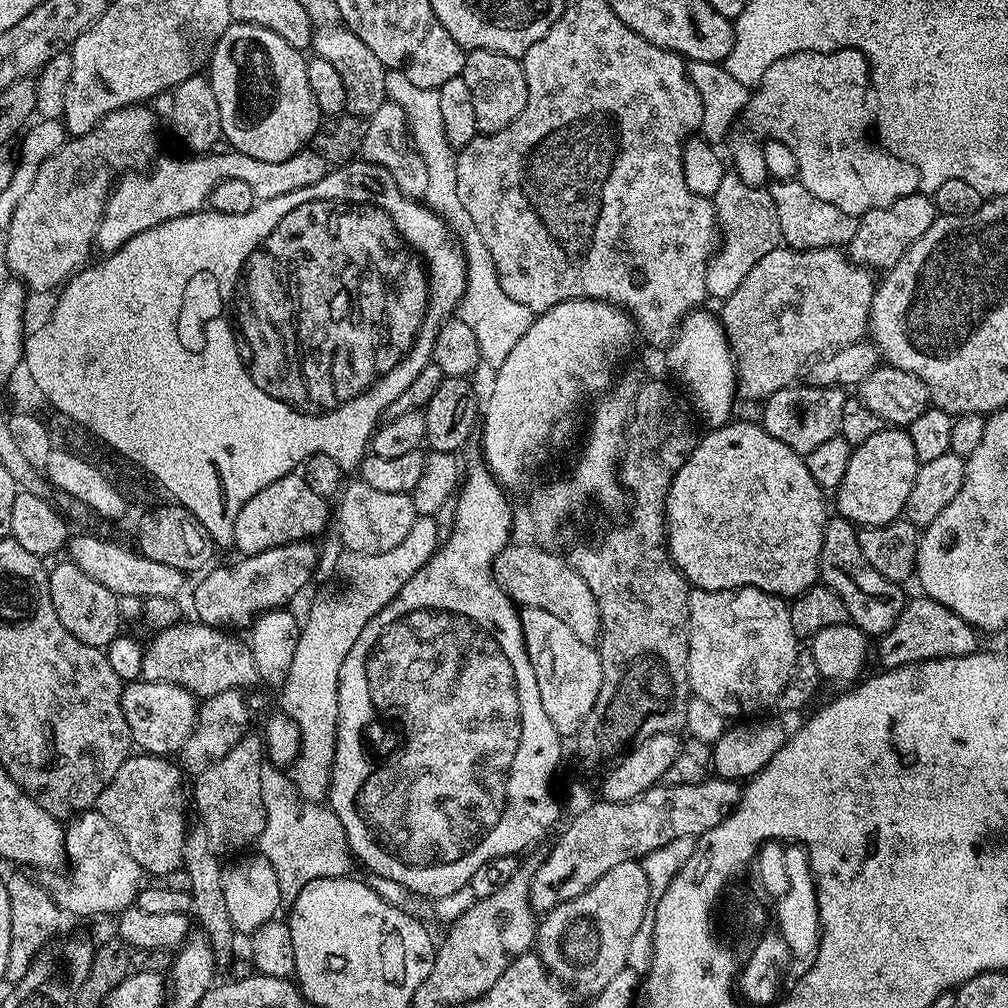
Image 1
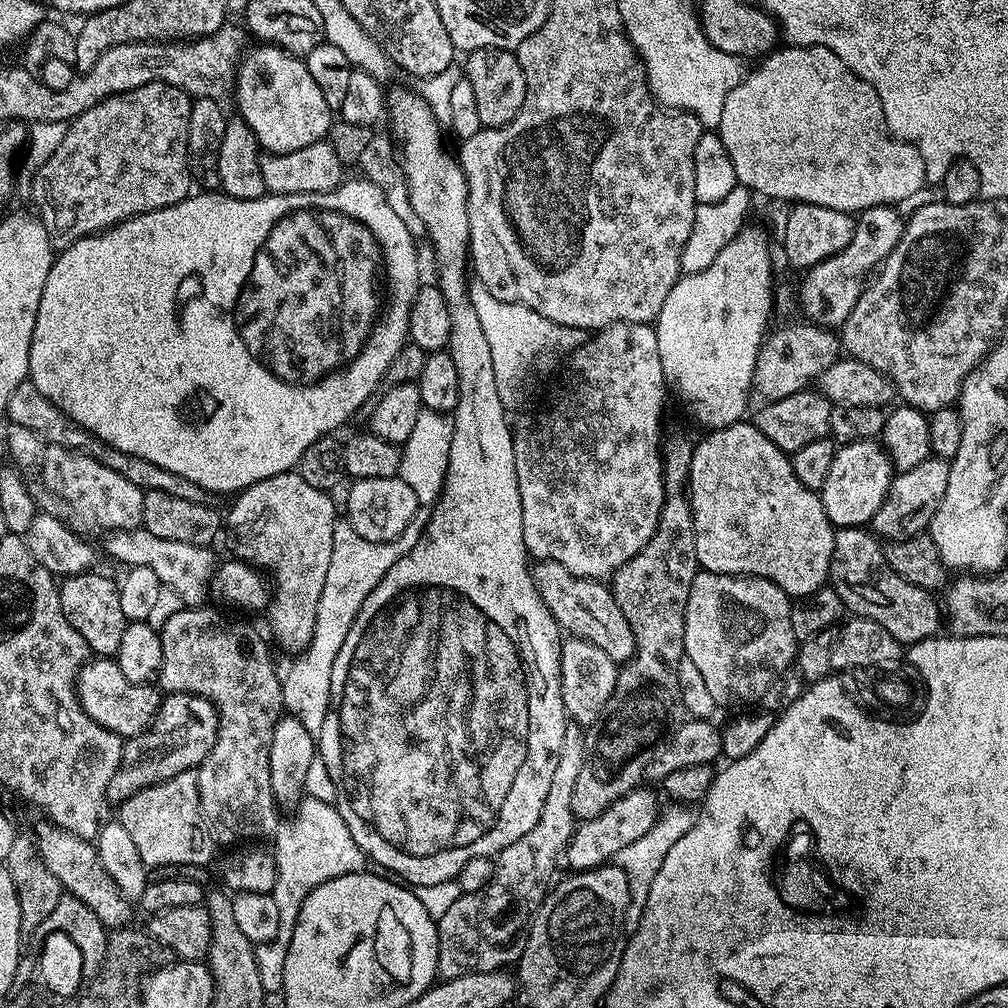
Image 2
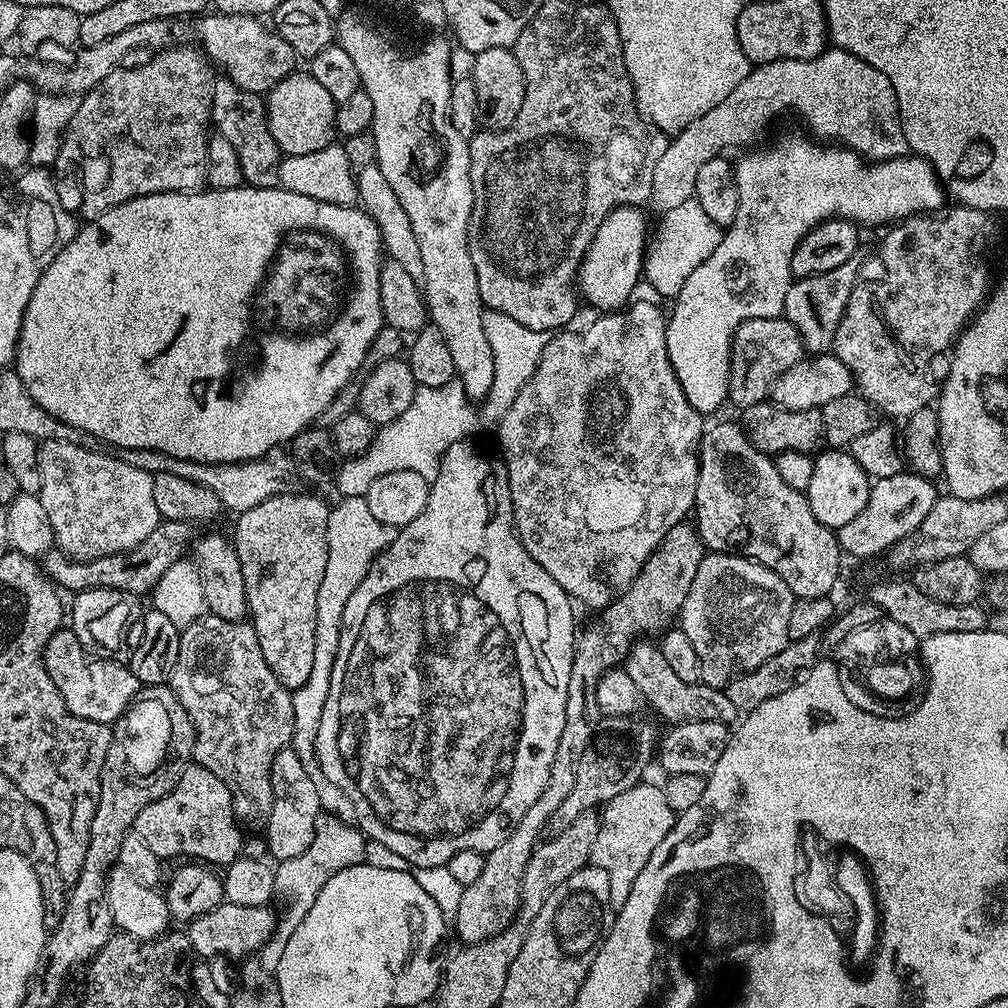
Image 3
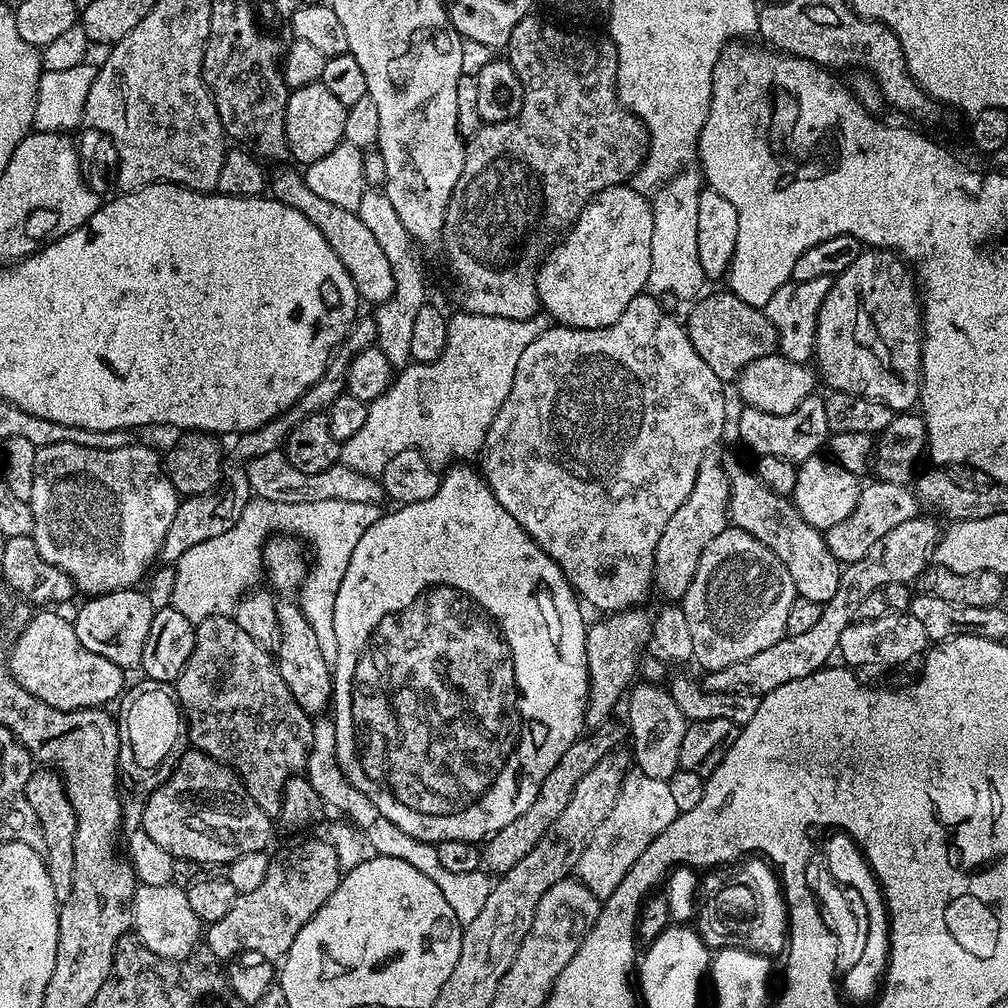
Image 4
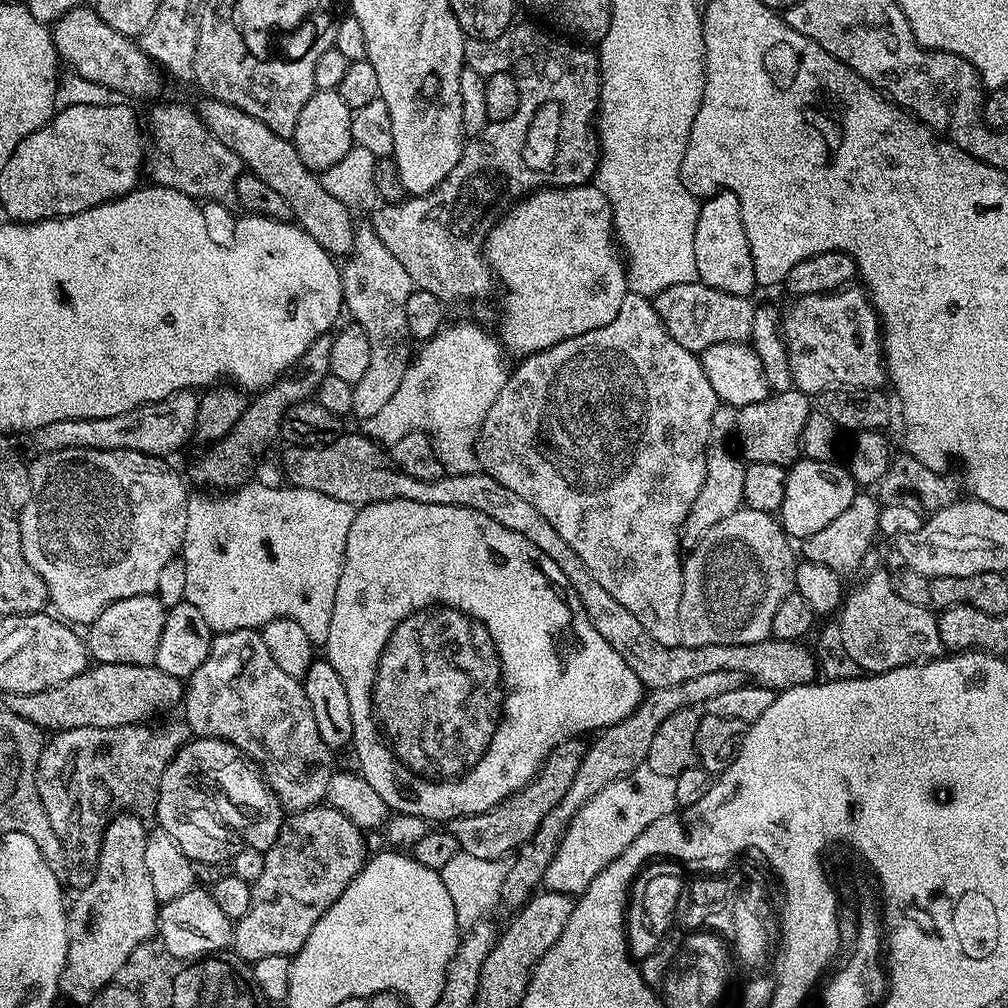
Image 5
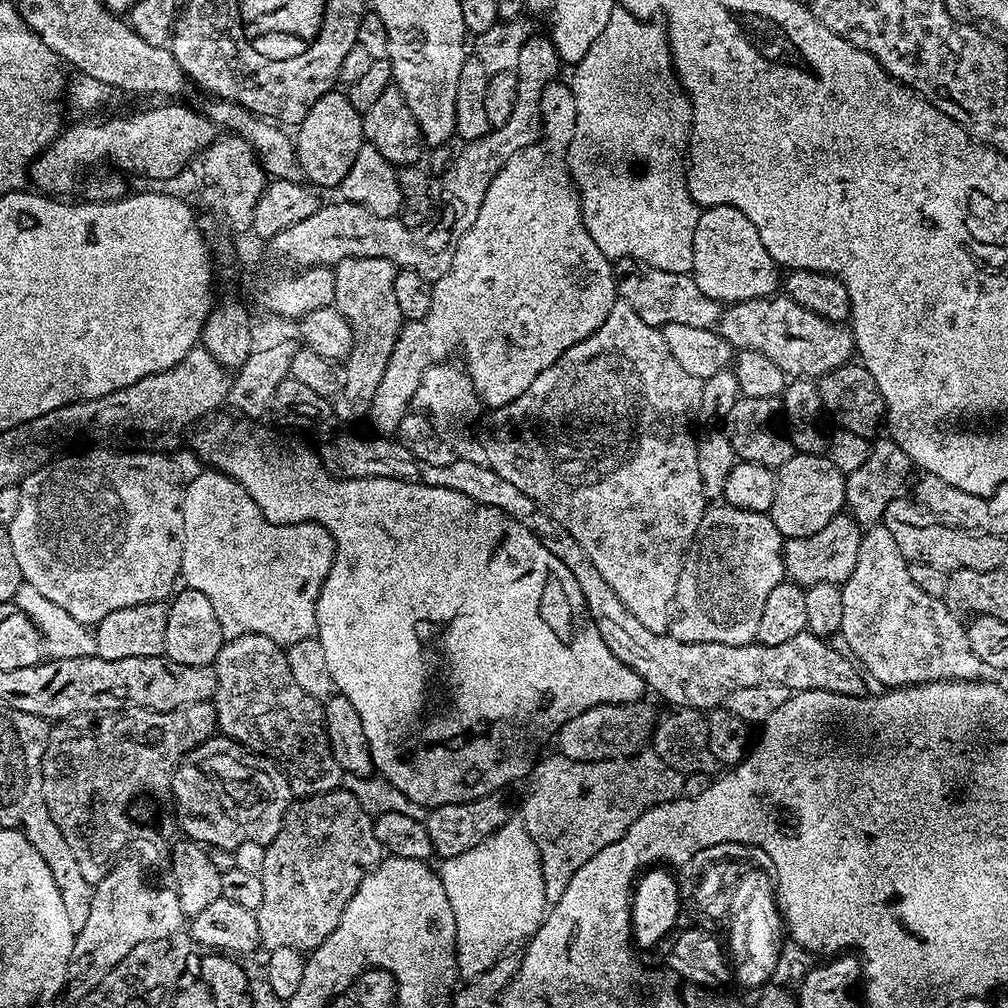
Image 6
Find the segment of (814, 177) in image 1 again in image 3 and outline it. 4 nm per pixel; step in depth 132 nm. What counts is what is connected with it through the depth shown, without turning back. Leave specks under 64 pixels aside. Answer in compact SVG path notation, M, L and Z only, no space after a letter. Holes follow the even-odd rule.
M829 46L814 58L779 60L755 65L748 76L742 78L738 86L734 86L734 91L727 98L722 98L718 106L714 106L714 110L706 110L702 118L694 118L690 126L675 133L668 141L666 154L662 154L662 158L658 158L658 166L654 166L651 203L657 204L660 210L667 210L674 206L682 206L682 202L693 199L698 182L698 170L702 170L704 163L710 162L710 158L728 150L724 148L744 150L755 145L757 143L755 140L779 116L784 116L787 112L797 112L804 119L805 126L809 128L807 131L817 141L835 142L850 149L851 152L857 152L869 162L893 160L899 156L909 155L910 149L900 121L900 107L896 101L894 86L890 86L890 78L886 78L882 70L874 70L870 62L862 62L862 58L846 50Z

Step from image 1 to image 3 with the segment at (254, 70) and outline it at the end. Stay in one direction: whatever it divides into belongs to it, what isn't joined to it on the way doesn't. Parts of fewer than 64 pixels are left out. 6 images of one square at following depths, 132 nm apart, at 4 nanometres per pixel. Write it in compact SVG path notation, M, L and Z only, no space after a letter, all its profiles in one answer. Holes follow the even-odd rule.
M295 70L278 86L274 86L266 96L268 125L274 142L284 156L294 154L314 154L334 142L337 135L336 110L338 105L330 98L330 93L307 71Z

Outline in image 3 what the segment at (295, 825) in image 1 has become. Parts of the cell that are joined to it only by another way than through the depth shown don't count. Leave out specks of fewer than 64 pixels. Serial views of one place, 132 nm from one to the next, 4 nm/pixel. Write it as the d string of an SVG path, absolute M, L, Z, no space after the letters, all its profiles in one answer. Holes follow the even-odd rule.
M321 814L314 826L314 840L306 852L289 860L281 860L275 865L275 895L284 899L284 913L279 913L276 931L258 953L262 970L276 973L278 962L282 962L282 953L286 951L286 942L290 942L290 934L294 934L294 930L302 926L302 918L310 914L310 906L314 906L314 898L318 898L322 886L326 886L326 882L330 882L330 878L338 874L338 870L363 864L365 854L366 837L356 824L347 824L333 816Z

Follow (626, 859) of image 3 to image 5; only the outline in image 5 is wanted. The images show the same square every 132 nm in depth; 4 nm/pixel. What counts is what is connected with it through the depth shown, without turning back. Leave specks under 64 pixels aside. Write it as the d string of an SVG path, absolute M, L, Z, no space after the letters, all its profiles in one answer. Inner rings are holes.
M641 766L598 790L598 794L590 797L569 822L554 858L550 858L546 866L543 887L550 892L579 897L590 882L594 882L594 878L598 878L598 874L602 874L602 870L606 870L606 866L610 866L610 862L614 862L614 858L618 858L622 850L626 850L626 846L630 846L630 842L650 826L650 822L658 822L658 818L677 811L675 781L674 776L658 774Z

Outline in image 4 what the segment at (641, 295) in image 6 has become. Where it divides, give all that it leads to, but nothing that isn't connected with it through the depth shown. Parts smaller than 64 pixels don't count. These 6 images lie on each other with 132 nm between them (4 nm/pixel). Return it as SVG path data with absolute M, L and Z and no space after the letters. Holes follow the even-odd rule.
M731 290L723 291L713 296L701 295L691 305L693 308L688 312L686 331L702 362L706 362L706 366L710 366L720 380L732 382L746 366L750 366L750 362L777 351L776 331L766 318L764 309L742 302L742 298L735 296Z

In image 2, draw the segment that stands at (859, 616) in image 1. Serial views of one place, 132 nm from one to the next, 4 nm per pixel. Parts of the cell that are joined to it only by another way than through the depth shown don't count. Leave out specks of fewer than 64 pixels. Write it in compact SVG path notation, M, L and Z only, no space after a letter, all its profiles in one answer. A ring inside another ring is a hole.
M836 528L836 541L834 550L830 558L830 570L828 578L830 587L836 591L838 598L842 598L845 609L856 616L864 616L868 620L878 622L878 626L890 630L899 644L911 646L917 644L919 640L928 640L931 636L937 635L941 631L940 620L942 624L942 604L939 599L936 600L929 589L922 586L914 586L906 582L888 564L884 556L884 549L881 541L877 539L871 531L859 528Z

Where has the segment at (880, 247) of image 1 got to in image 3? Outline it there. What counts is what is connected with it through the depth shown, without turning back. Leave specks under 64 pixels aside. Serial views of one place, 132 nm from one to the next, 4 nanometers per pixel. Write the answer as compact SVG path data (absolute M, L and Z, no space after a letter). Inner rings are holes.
M859 259L842 262L835 270L826 270L826 274L801 276L793 279L791 286L784 295L784 319L788 320L798 330L804 343L804 351L808 354L828 354L833 351L832 343L838 334L838 326L842 314L848 305L852 289L858 283L860 272Z

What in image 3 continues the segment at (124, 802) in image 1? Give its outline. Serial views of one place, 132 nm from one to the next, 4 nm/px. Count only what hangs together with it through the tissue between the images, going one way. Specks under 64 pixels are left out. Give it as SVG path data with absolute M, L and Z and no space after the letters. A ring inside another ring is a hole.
M195 762L189 763L181 772L175 786L165 796L144 807L142 814L138 814L134 830L158 857L184 855L184 858L212 866L234 863L242 856L246 841L232 809L232 792L222 778L210 774L210 770Z

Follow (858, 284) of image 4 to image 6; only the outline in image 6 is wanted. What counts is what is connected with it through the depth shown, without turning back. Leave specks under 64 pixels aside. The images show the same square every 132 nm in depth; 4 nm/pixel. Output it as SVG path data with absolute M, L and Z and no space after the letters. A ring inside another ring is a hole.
M773 294L725 307L720 313L718 331L729 348L742 352L758 350L758 354L766 354L774 366L792 378L825 376L849 363L854 356L851 327L821 319L798 306L787 294Z

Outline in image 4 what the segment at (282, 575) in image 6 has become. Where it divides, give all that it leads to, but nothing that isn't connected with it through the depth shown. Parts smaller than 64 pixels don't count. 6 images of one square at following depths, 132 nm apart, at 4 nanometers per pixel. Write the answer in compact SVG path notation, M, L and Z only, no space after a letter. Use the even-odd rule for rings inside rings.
M253 498L246 510L242 510L240 521L226 530L226 534L218 534L218 538L210 538L210 542L198 542L198 546L190 546L190 550L176 561L171 607L176 608L178 614L186 614L186 618L193 622L235 613L238 601L262 580L264 545L273 533L295 536L307 542L310 548L312 543L311 551L314 553L308 577L300 586L298 603L302 614L306 614L306 622L310 622L314 635L318 637L322 658L333 665L338 654L338 638L334 634L334 598L338 598L338 586L342 586L342 578L346 578L346 566L350 566L358 538L378 522L381 514L380 504L366 502L270 502Z

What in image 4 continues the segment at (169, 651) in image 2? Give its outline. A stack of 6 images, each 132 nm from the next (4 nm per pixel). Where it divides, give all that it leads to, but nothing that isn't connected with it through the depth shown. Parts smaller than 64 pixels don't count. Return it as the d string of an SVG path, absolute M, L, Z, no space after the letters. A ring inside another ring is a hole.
M231 615L211 616L196 624L194 654L190 654L190 662L182 670L180 679L176 681L174 692L178 697L178 703L184 713L184 718L188 722L189 745L195 751L204 752L208 756L213 756L215 760L220 760L227 764L240 777L250 794L250 798L254 798L254 802L258 802L258 806L262 806L264 813L273 818L279 817L282 810L284 784L292 776L303 773L308 763L308 751L312 748L312 726L314 720L308 713L300 709L298 702L294 702L294 694L290 694L286 682L282 682L282 674L276 668L273 653L269 649L263 648L258 642L254 642L254 638L250 638L250 634L246 634L246 630L242 630L242 626L238 626Z

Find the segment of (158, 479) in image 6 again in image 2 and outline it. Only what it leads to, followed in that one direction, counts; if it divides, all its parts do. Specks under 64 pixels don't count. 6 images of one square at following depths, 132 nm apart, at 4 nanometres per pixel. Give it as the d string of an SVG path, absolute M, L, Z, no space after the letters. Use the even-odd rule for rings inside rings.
M55 446L46 447L42 483L58 499L64 501L71 511L73 508L86 523L93 524L96 528L104 528L103 530L108 532L117 532L118 530L138 528L142 525L143 490L134 486L134 482L130 482L128 478L122 478L122 474L118 474L116 470L110 470L108 466L102 466L102 462L90 458L87 451L74 448L57 448Z

